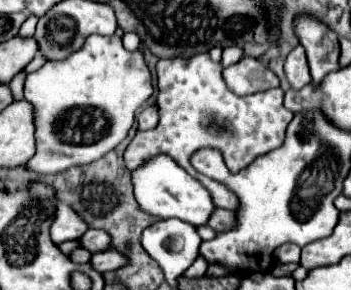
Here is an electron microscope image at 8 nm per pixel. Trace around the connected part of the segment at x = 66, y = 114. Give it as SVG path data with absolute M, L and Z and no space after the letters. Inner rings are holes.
M89 35L85 45L77 53L73 53L73 57L67 57L65 61L45 63L25 79L25 101L33 105L37 143L37 153L31 157L27 167L39 175L57 175L75 165L97 161L127 137L129 129L133 127L137 109L151 97L151 93L151 73L141 51L127 51L117 35Z

